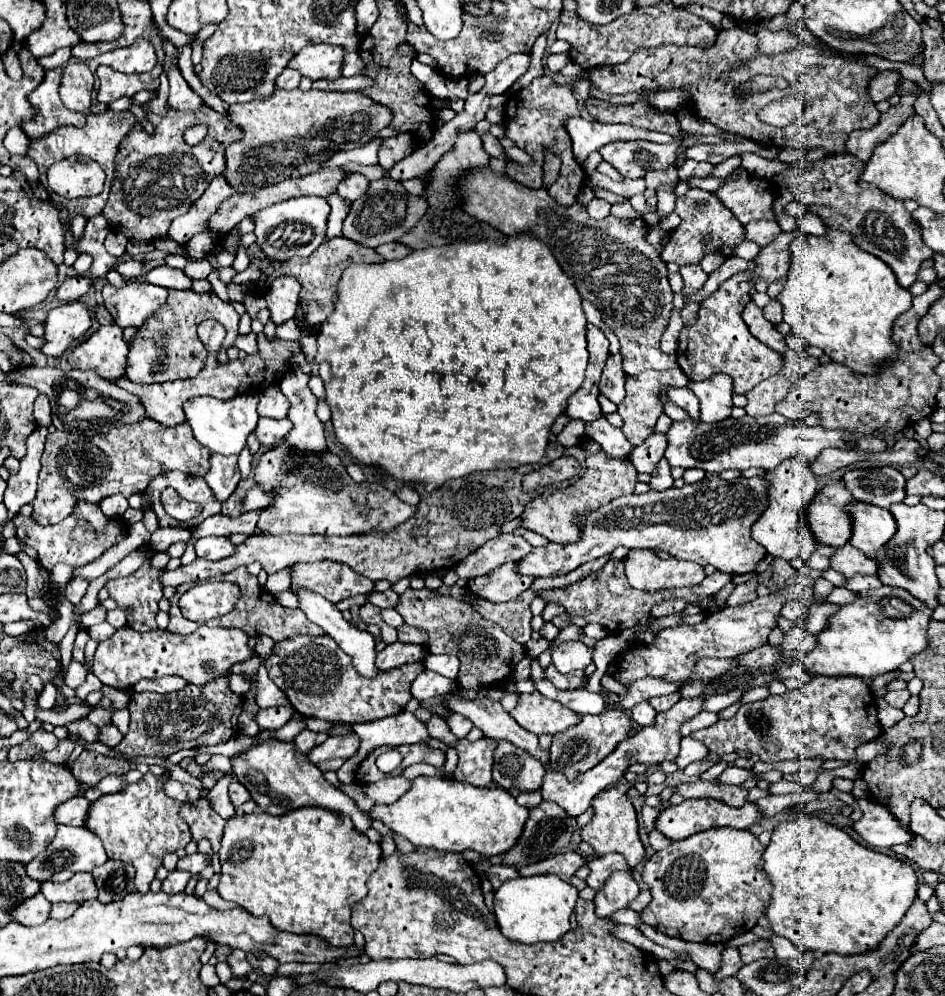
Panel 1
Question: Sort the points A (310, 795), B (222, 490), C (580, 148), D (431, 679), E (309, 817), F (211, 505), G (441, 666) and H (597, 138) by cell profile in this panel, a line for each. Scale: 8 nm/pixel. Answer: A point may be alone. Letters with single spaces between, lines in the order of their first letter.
A
B
C H
D
E
F
G

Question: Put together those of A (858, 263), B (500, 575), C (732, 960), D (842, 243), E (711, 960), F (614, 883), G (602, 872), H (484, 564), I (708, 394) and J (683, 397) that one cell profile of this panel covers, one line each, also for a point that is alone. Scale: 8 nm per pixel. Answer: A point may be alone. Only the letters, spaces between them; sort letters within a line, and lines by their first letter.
A D
B
C
E
F
G
H
I
J

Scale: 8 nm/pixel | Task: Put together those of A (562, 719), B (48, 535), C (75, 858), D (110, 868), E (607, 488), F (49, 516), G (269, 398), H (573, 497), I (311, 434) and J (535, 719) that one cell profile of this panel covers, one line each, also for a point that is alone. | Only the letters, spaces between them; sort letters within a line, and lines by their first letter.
A J
B
C
D
E H
F
G
I

